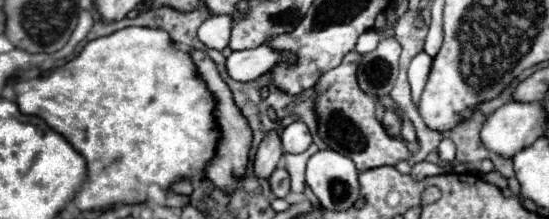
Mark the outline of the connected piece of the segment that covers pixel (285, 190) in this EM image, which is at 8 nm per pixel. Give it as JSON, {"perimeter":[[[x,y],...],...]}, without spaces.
{"perimeter":[[[277,166],[275,172],[269,176],[269,184],[271,184],[271,192],[277,198],[285,198],[289,194],[289,174],[283,166]]]}

